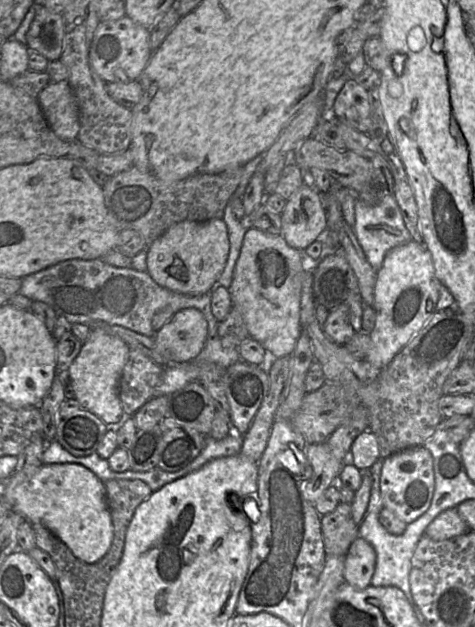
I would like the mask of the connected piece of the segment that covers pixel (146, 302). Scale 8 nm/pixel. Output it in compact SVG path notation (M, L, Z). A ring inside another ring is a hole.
M101 258L65 260L21 279L19 293L32 301L38 300L48 304L57 315L64 316L71 324L87 325L105 322L151 338L154 338L156 333L152 328L152 318L165 306L170 304L173 314L185 308L196 308L207 321L208 333L205 345L195 360L210 361L222 368L228 368L241 360L238 349L223 347L218 336L219 321L211 310L214 290L196 296L175 294L157 284L146 271L137 271L131 267L114 267Z

